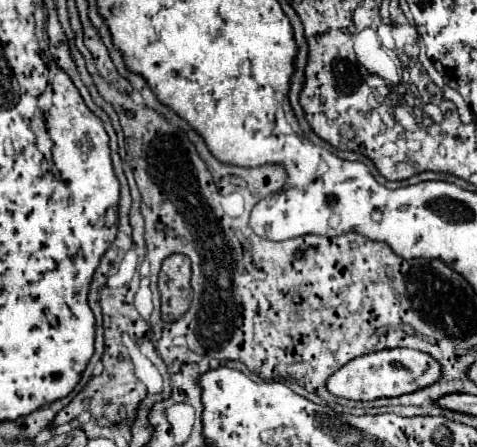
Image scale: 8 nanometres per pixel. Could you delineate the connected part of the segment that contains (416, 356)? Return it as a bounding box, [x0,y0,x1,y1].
[327,348,441,400]

